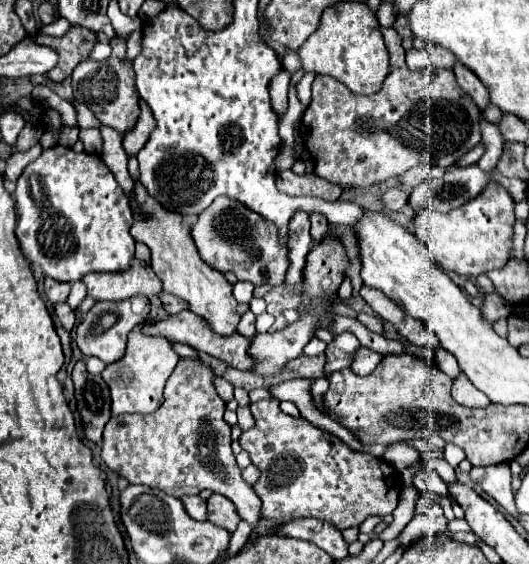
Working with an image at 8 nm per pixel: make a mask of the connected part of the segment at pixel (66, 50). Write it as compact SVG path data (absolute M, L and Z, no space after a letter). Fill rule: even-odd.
M71 24L71 28L59 38L43 36L43 32L39 30L35 36L35 42L43 44L43 46L51 46L59 52L59 64L45 76L53 82L63 82L67 76L71 76L71 72L75 70L75 66L79 62L89 58L91 50L97 42L97 36L89 28L83 28L79 24Z

